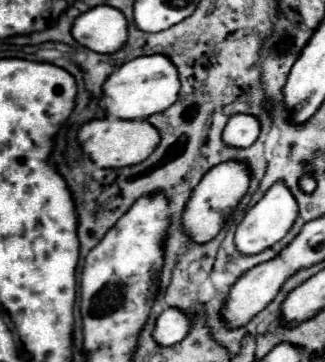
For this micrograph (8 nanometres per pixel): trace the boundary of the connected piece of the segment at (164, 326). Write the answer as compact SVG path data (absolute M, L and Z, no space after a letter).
M168 308L158 316L152 338L158 346L172 346L178 344L188 334L188 326L190 326L190 318L184 312L176 308Z

